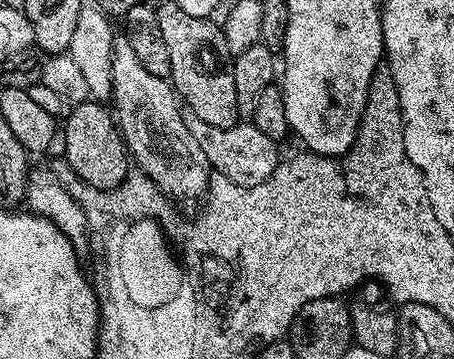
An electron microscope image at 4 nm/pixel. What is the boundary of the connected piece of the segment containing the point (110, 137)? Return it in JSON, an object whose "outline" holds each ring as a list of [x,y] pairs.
{"outline":[[[100,101],[75,104],[63,120],[62,132],[66,137],[64,158],[67,159],[70,169],[74,169],[76,176],[86,185],[109,191],[122,185],[128,178],[130,156],[127,147],[124,146],[124,138],[120,136],[113,112],[104,107],[107,106]]]}

